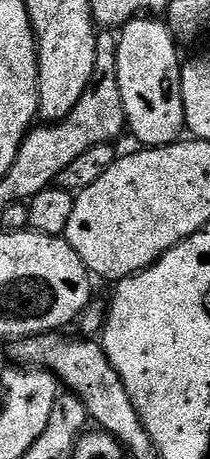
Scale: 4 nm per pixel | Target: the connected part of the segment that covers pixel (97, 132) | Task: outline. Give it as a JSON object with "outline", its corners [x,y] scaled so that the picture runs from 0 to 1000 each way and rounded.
{"outline":[[[500,65],[467,76],[452,153],[424,192],[310,261],[229,281],[238,288],[214,296],[214,357],[238,366],[238,377],[267,379],[338,362],[338,353],[357,353],[376,336],[433,327],[433,318],[557,309],[576,285],[600,285],[595,242],[567,196],[557,92],[562,81],[533,68]]]}

